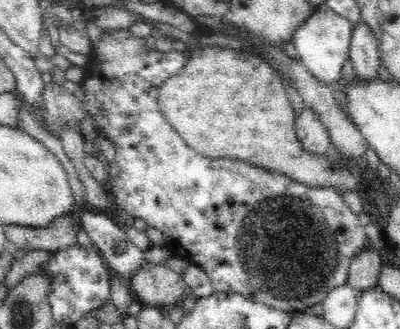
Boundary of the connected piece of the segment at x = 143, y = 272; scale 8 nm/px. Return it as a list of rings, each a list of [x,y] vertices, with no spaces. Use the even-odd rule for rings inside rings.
[[[146,260],[126,284],[142,303],[146,301],[146,305],[156,306],[178,303],[184,291],[190,289],[186,282],[186,277],[176,271]]]

